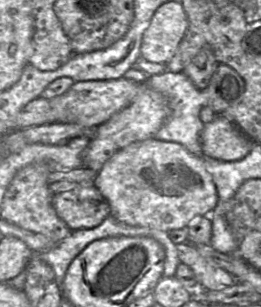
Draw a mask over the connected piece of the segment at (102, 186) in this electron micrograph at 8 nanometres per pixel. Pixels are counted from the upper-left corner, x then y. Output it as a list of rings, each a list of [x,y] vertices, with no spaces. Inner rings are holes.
[[[155,138],[131,143],[115,152],[97,173],[93,185],[108,202],[110,215],[117,220],[128,225],[165,232],[183,227],[188,228],[194,219],[212,211],[218,201],[215,183],[203,160],[177,142]]]

